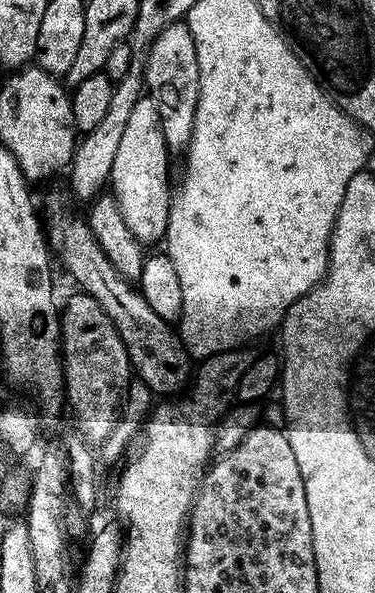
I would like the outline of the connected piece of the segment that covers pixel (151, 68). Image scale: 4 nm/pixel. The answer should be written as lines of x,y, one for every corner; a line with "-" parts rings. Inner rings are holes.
184,21
172,22
149,45
145,60
145,90
159,108
159,120
165,143
170,152
188,151
191,132
195,124
195,108
199,96
199,60
195,40

